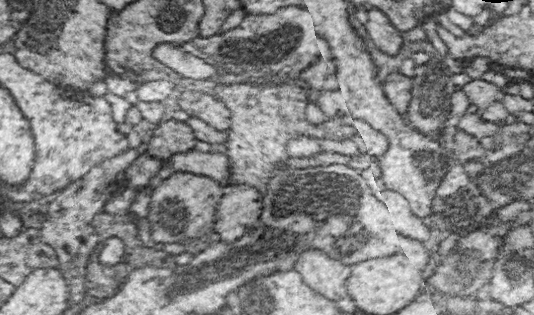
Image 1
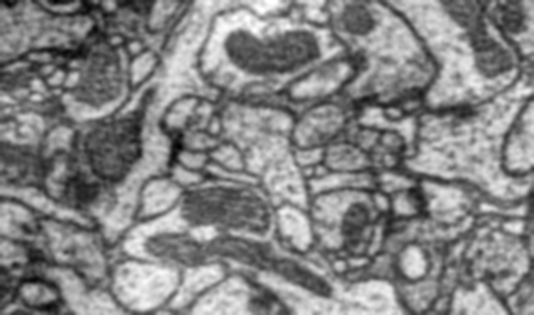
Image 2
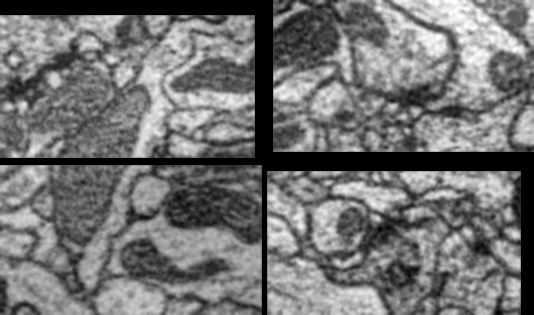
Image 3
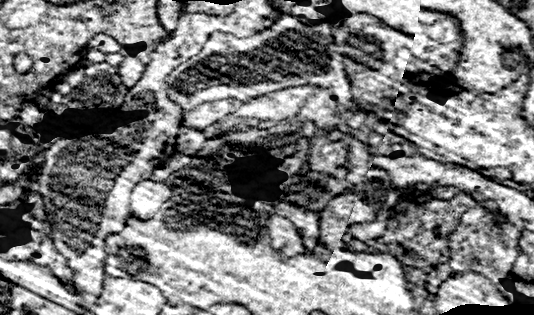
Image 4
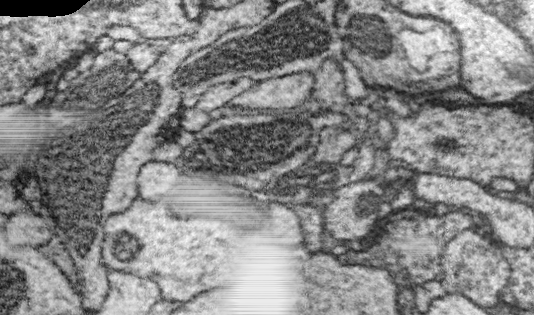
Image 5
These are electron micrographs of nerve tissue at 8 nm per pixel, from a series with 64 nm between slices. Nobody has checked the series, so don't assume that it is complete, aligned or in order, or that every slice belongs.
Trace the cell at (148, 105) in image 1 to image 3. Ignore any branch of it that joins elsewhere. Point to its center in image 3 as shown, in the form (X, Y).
(373, 142)

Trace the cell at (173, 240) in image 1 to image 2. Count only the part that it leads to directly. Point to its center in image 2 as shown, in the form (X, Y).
(339, 219)

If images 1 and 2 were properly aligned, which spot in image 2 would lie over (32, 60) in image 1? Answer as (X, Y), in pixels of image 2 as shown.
(499, 79)

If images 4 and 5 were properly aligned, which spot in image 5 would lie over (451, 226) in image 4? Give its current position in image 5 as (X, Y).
(443, 245)

